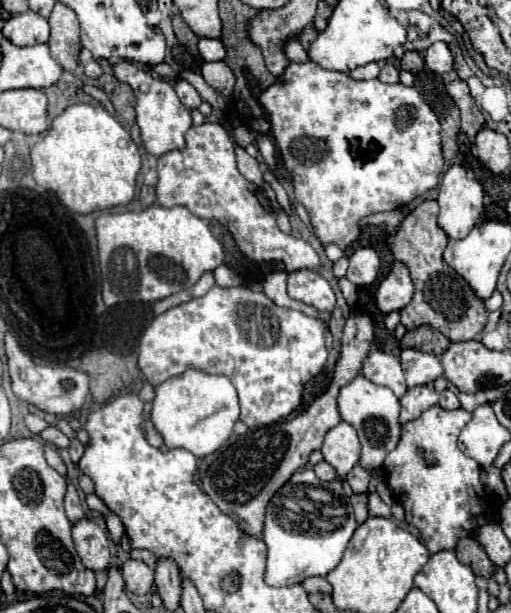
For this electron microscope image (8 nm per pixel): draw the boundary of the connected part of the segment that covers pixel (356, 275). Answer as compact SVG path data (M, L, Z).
M360 247L350 257L350 267L346 279L358 287L372 285L380 271L380 257L372 247Z

